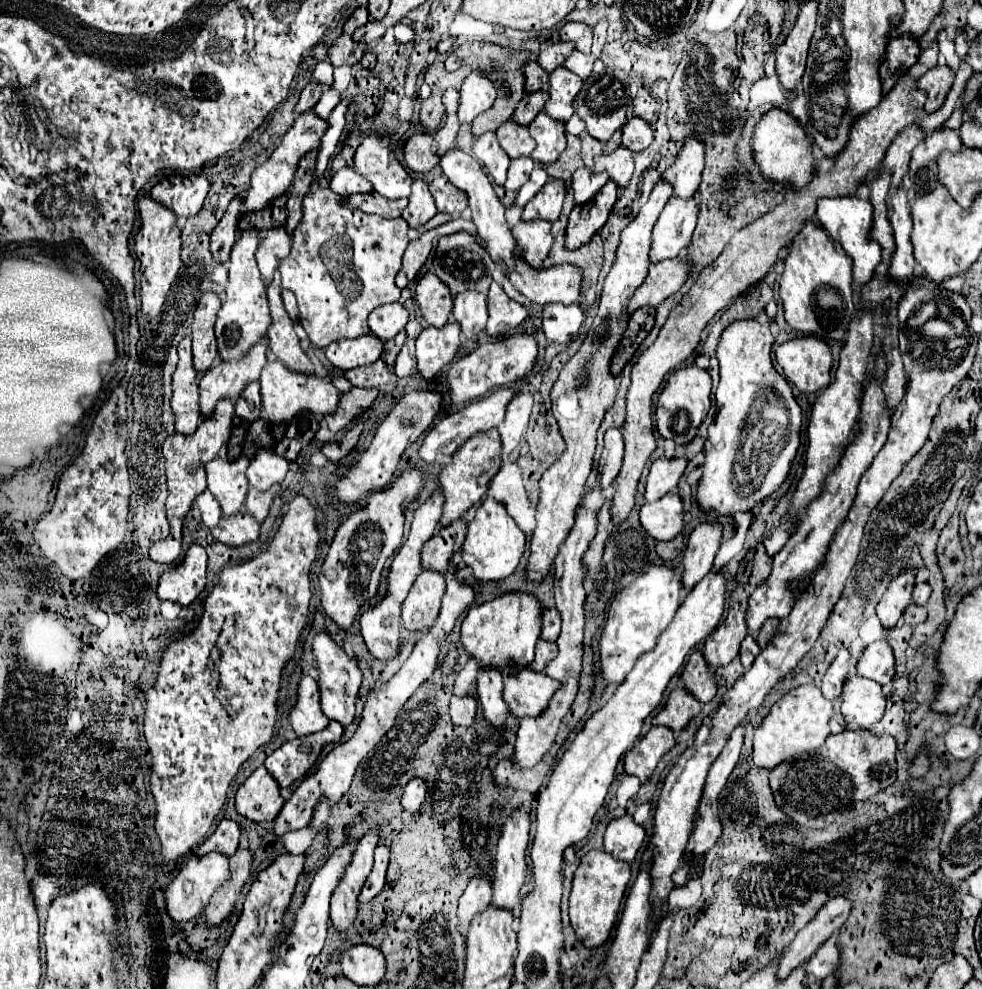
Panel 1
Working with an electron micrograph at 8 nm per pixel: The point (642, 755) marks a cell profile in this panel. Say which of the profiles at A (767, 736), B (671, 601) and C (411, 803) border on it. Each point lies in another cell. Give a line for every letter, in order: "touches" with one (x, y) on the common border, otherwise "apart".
A: apart
B: apart
C: apart

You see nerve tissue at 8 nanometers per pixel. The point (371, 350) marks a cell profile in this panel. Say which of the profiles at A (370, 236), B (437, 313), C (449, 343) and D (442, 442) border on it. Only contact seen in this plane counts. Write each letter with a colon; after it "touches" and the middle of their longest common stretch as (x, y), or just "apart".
A: touches (345, 338)
B: apart
C: apart
D: apart

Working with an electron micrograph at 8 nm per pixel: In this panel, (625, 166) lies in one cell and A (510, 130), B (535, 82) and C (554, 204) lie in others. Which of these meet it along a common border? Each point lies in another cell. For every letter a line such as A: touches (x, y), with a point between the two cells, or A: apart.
A: apart
B: apart
C: apart

